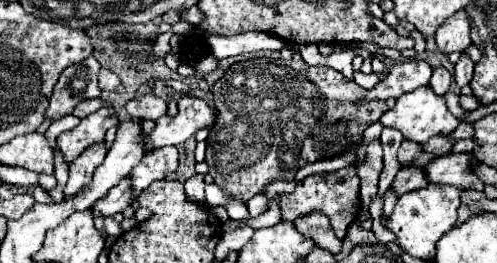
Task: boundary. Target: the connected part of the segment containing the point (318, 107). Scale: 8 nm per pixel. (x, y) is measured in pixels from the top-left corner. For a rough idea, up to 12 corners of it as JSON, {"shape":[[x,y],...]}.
{"shape":[[328,66],[212,86],[208,174],[242,202],[354,150],[388,110]]}

